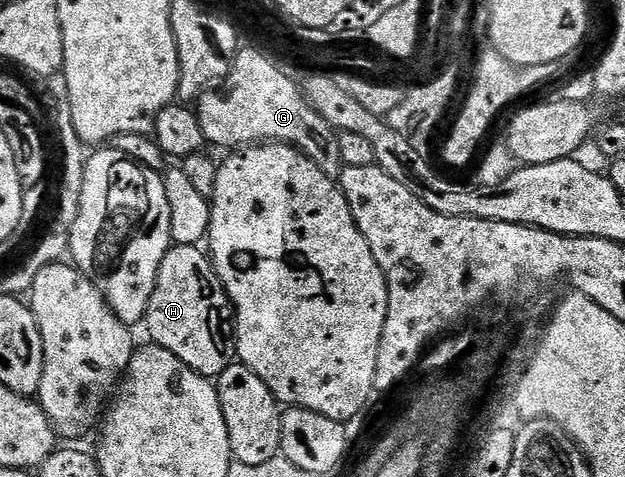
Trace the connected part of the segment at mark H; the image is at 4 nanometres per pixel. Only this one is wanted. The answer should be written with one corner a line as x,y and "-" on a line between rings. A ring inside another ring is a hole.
177,246
166,252
162,264
158,268
158,276
154,284
154,292
150,296
146,327
153,343
178,356
182,364
186,364
195,374
203,378
215,380
219,378
227,366
233,365
236,358
234,342
234,311
220,277
212,266
211,257
200,246

